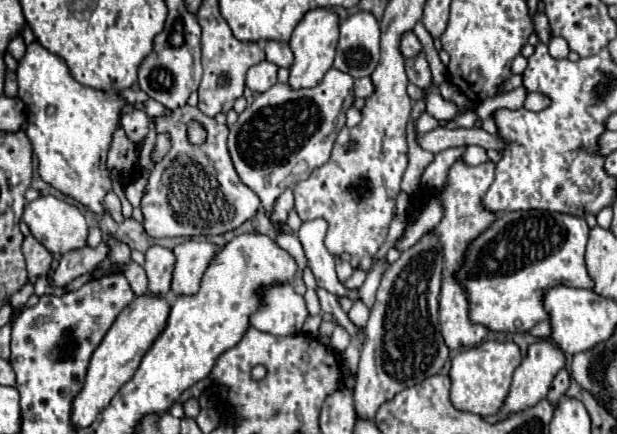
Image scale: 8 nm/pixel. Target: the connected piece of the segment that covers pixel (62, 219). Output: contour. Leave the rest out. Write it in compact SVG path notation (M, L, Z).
M40 196L38 200L32 200L24 206L24 216L22 220L28 224L32 236L46 246L48 252L52 254L66 254L70 250L78 250L86 246L88 238L88 222L82 214L82 210L74 204L64 202L62 198L56 196Z

